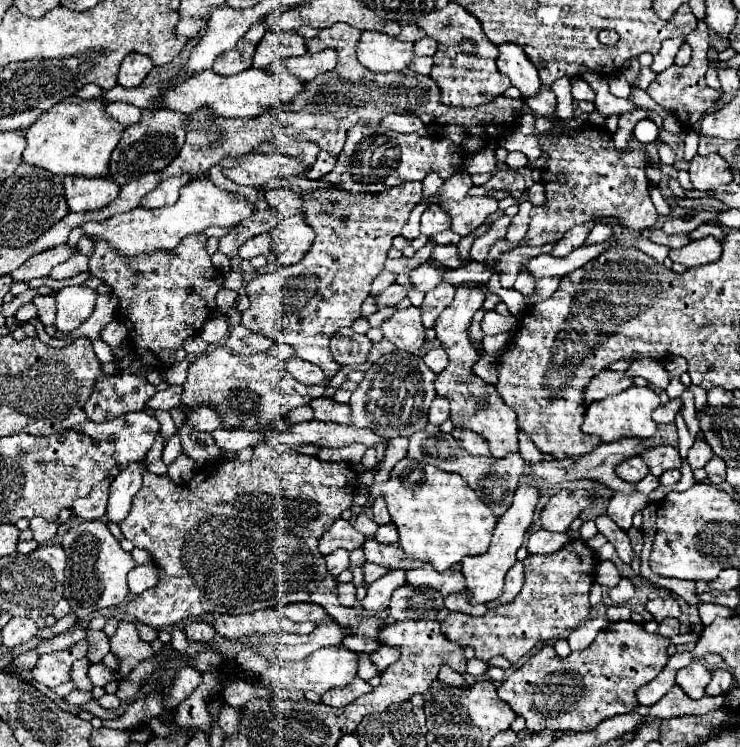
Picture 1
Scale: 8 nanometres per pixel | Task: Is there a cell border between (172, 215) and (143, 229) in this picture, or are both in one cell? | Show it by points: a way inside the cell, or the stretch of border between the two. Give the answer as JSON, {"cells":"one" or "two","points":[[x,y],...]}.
{"cells":"one","points":[[157,225]]}

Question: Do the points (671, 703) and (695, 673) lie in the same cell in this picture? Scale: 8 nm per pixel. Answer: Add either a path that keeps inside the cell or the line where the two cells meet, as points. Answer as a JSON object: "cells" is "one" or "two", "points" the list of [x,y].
{"cells":"two","points":[[675,684],[678,684],[690,698],[700,699],[705,695]]}

